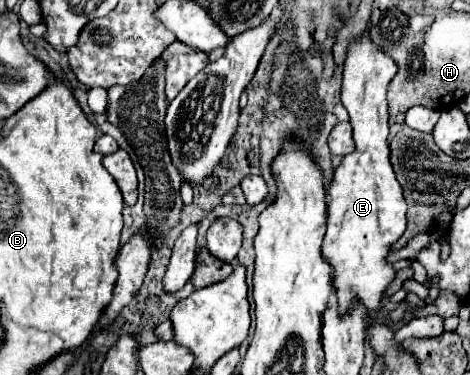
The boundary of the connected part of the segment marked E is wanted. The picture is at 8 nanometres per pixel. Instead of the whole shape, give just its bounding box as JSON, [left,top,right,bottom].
[323,35,405,311]

